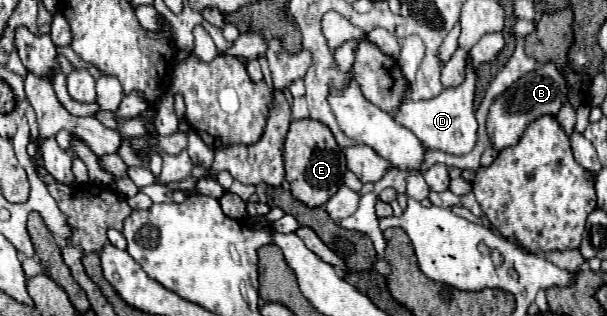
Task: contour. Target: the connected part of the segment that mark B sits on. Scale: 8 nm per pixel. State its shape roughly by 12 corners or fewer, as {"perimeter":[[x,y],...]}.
{"perimeter":[[552,62],[522,76],[490,106],[496,150],[528,124],[556,116],[568,94]]}

